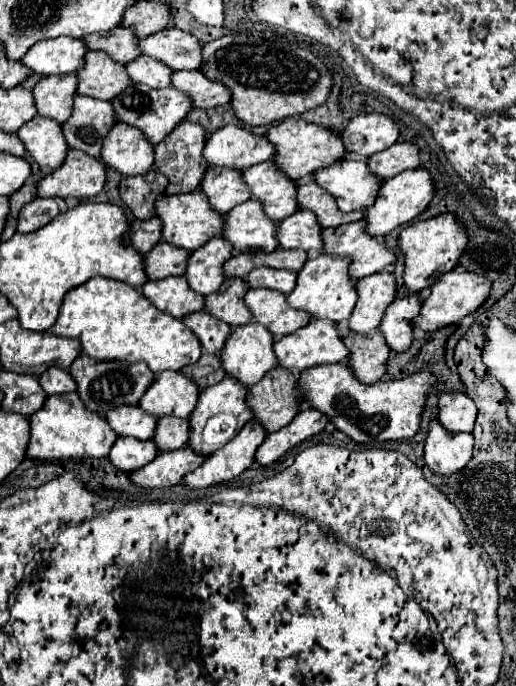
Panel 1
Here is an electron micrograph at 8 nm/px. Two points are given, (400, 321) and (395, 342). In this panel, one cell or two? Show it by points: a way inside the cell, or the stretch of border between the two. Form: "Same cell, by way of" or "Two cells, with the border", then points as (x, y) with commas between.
Same cell, by way of (395, 332)

